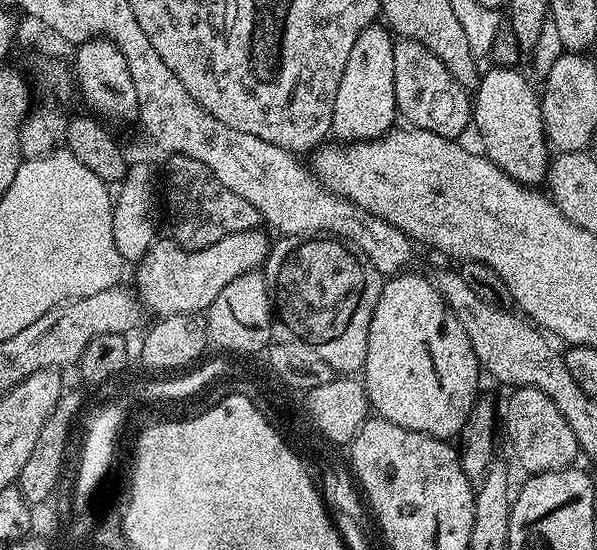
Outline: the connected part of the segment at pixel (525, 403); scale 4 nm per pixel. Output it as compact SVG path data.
M536 387L514 388L510 393L513 394L510 395L505 409L503 405L503 433L505 429L506 435L509 436L509 445L513 448L513 457L526 469L524 472L532 475L570 468L576 462L573 460L579 457L579 450L575 431L571 431L571 423L563 419L563 411L559 411L559 407L555 407L555 403L551 403L551 399L547 399L547 395L543 395L543 391Z

